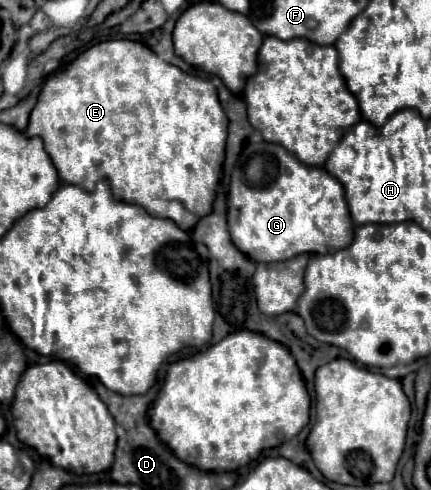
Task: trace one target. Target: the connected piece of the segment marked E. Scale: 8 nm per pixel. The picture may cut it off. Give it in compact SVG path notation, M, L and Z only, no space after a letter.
M106 40L106 42L98 42L94 46L90 46L88 50L80 52L68 66L58 68L54 72L48 74L40 94L38 94L38 102L30 114L30 122L26 128L26 136L28 138L42 138L46 152L50 154L56 170L58 170L58 178L60 182L68 182L68 184L76 184L76 186L84 186L90 184L90 180L98 182L98 180L110 180L112 186L112 194L118 200L124 202L132 202L138 204L142 208L146 208L146 212L150 212L152 216L158 218L168 218L172 222L178 224L178 228L182 230L192 230L194 224L206 216L212 210L212 202L216 196L216 190L220 182L222 162L225 159L226 146L226 128L228 128L228 118L224 108L220 106L216 88L210 80L192 76L182 72L178 66L172 66L164 60L160 60L148 46L140 44L140 42L132 42L132 40Z

